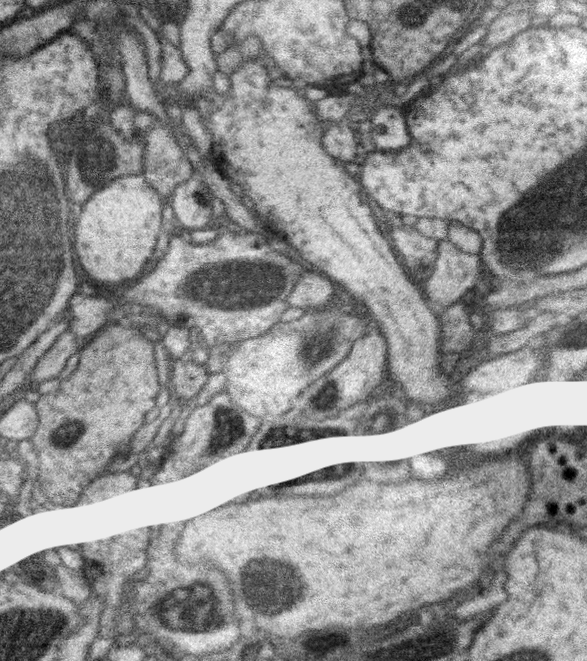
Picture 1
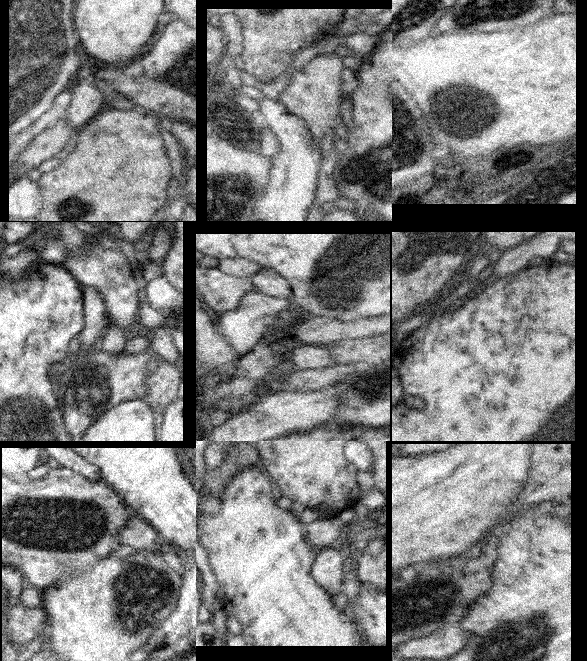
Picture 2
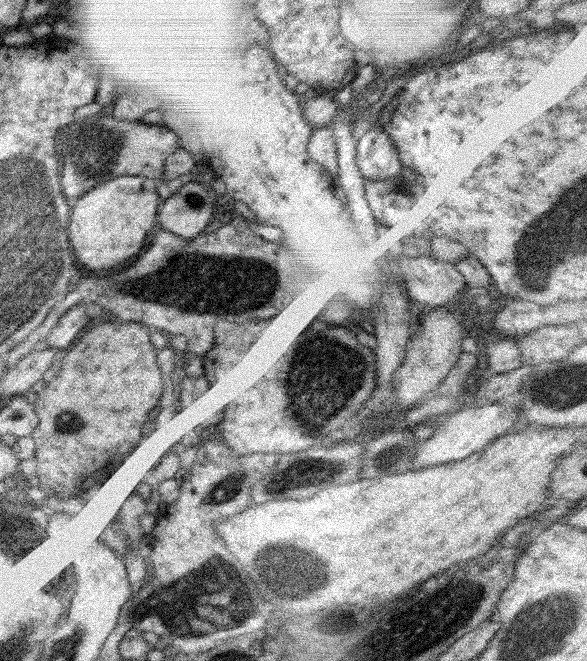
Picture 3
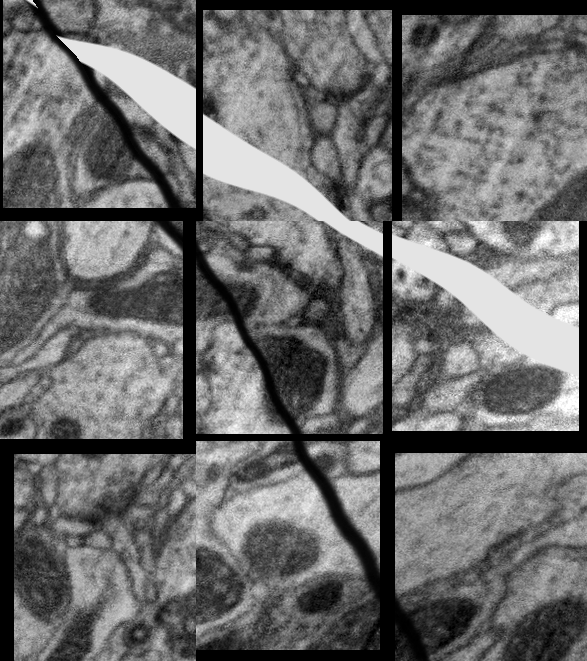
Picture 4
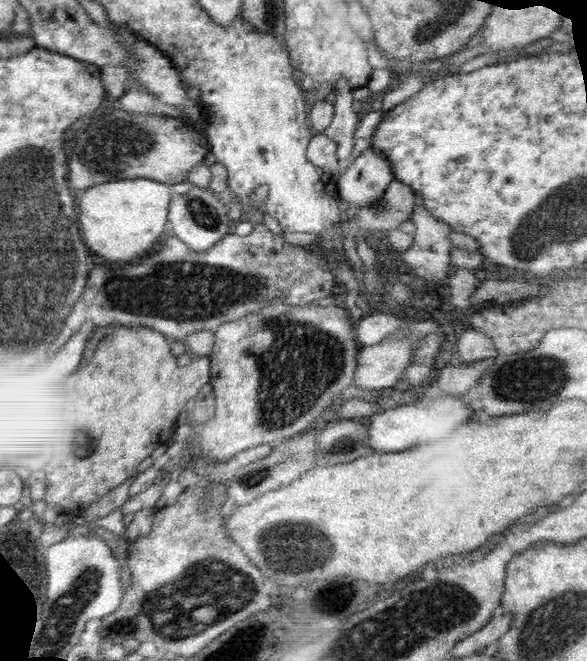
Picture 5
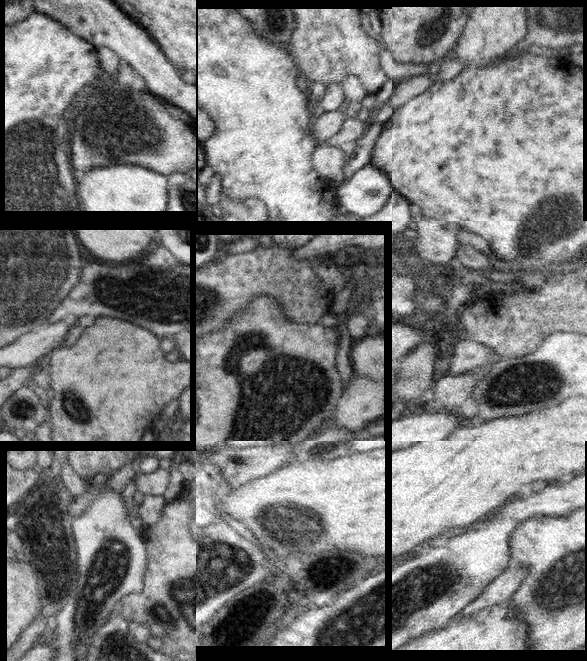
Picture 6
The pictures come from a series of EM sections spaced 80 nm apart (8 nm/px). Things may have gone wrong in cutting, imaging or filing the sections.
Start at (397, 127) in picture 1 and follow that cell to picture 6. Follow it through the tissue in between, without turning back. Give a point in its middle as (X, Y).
(365, 192)

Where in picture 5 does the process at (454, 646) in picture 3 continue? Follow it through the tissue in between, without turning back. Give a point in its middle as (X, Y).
(501, 622)

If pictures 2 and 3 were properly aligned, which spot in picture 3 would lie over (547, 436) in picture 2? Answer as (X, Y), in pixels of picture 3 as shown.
(562, 216)

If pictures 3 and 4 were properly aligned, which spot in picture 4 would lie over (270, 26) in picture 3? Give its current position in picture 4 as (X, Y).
(280, 24)

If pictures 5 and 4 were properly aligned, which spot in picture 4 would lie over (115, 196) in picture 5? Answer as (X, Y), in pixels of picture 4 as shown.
(116, 198)

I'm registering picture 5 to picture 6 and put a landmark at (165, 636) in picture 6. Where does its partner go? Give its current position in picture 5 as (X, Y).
(142, 650)

